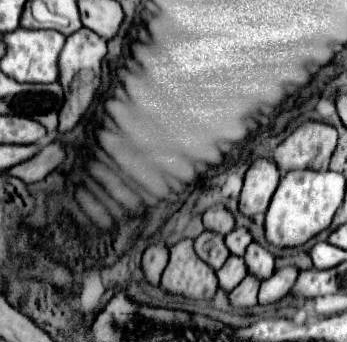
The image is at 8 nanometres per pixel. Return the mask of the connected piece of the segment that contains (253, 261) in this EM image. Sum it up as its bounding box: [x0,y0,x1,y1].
[244,243,274,281]

